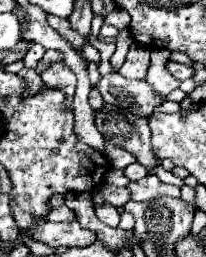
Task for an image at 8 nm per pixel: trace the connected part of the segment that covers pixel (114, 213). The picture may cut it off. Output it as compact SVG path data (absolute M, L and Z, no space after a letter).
M102 205L102 207L96 207L96 217L106 223L106 225L112 225L112 227L118 227L120 223L120 213L116 207L112 205Z

